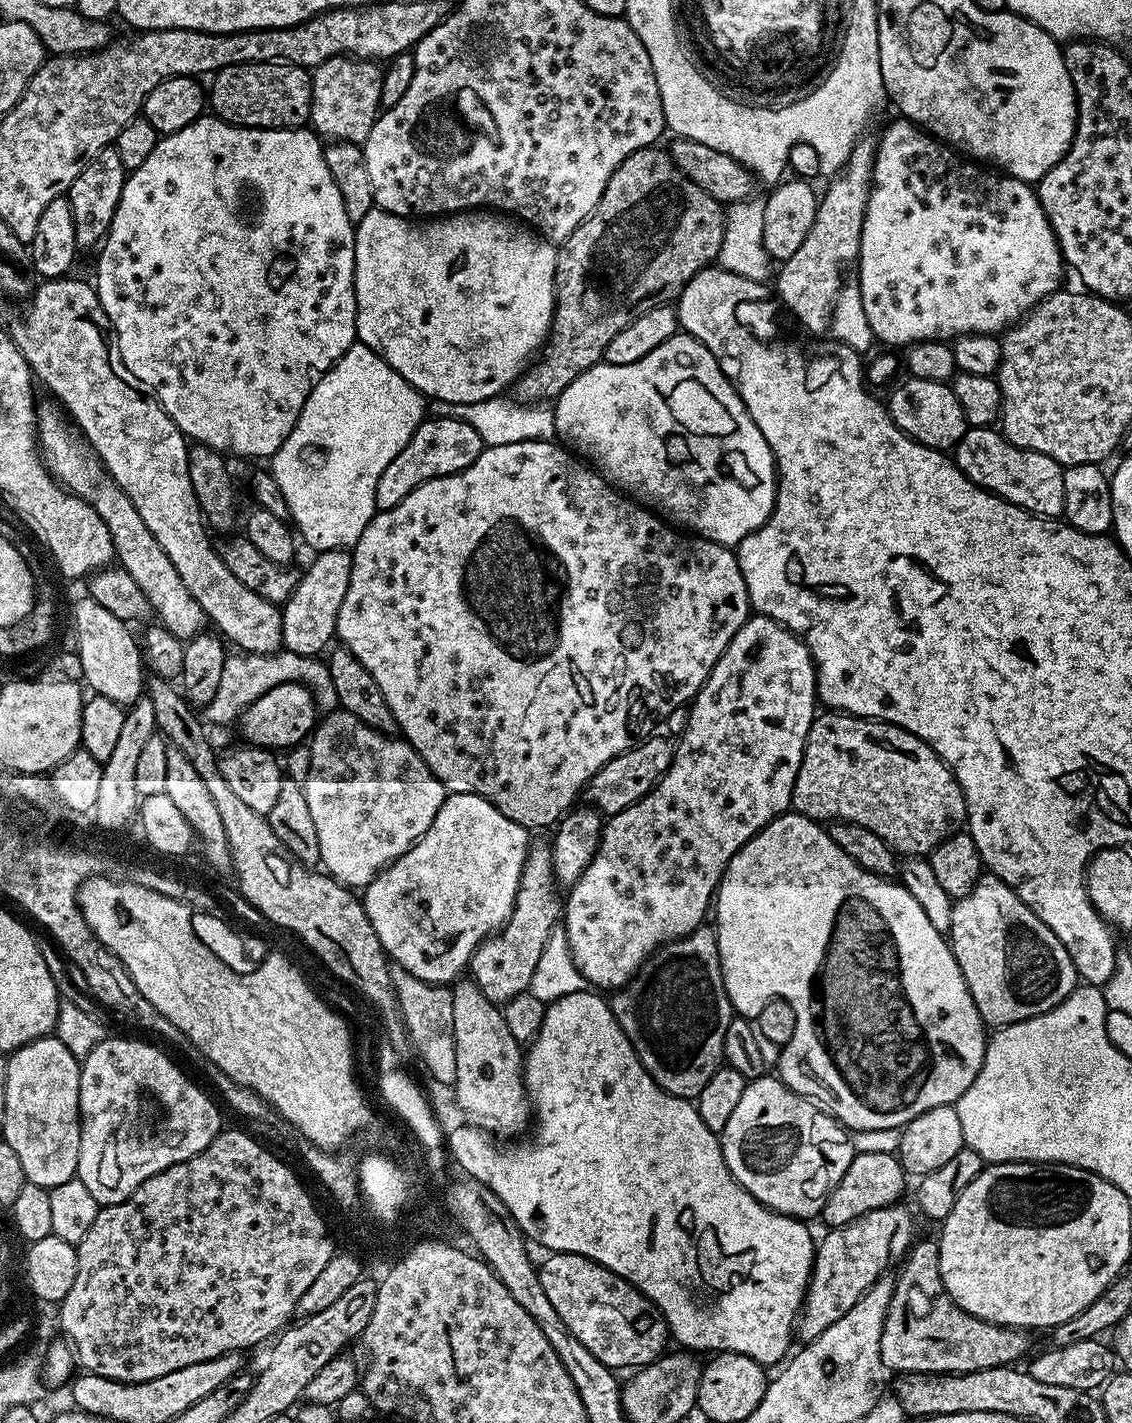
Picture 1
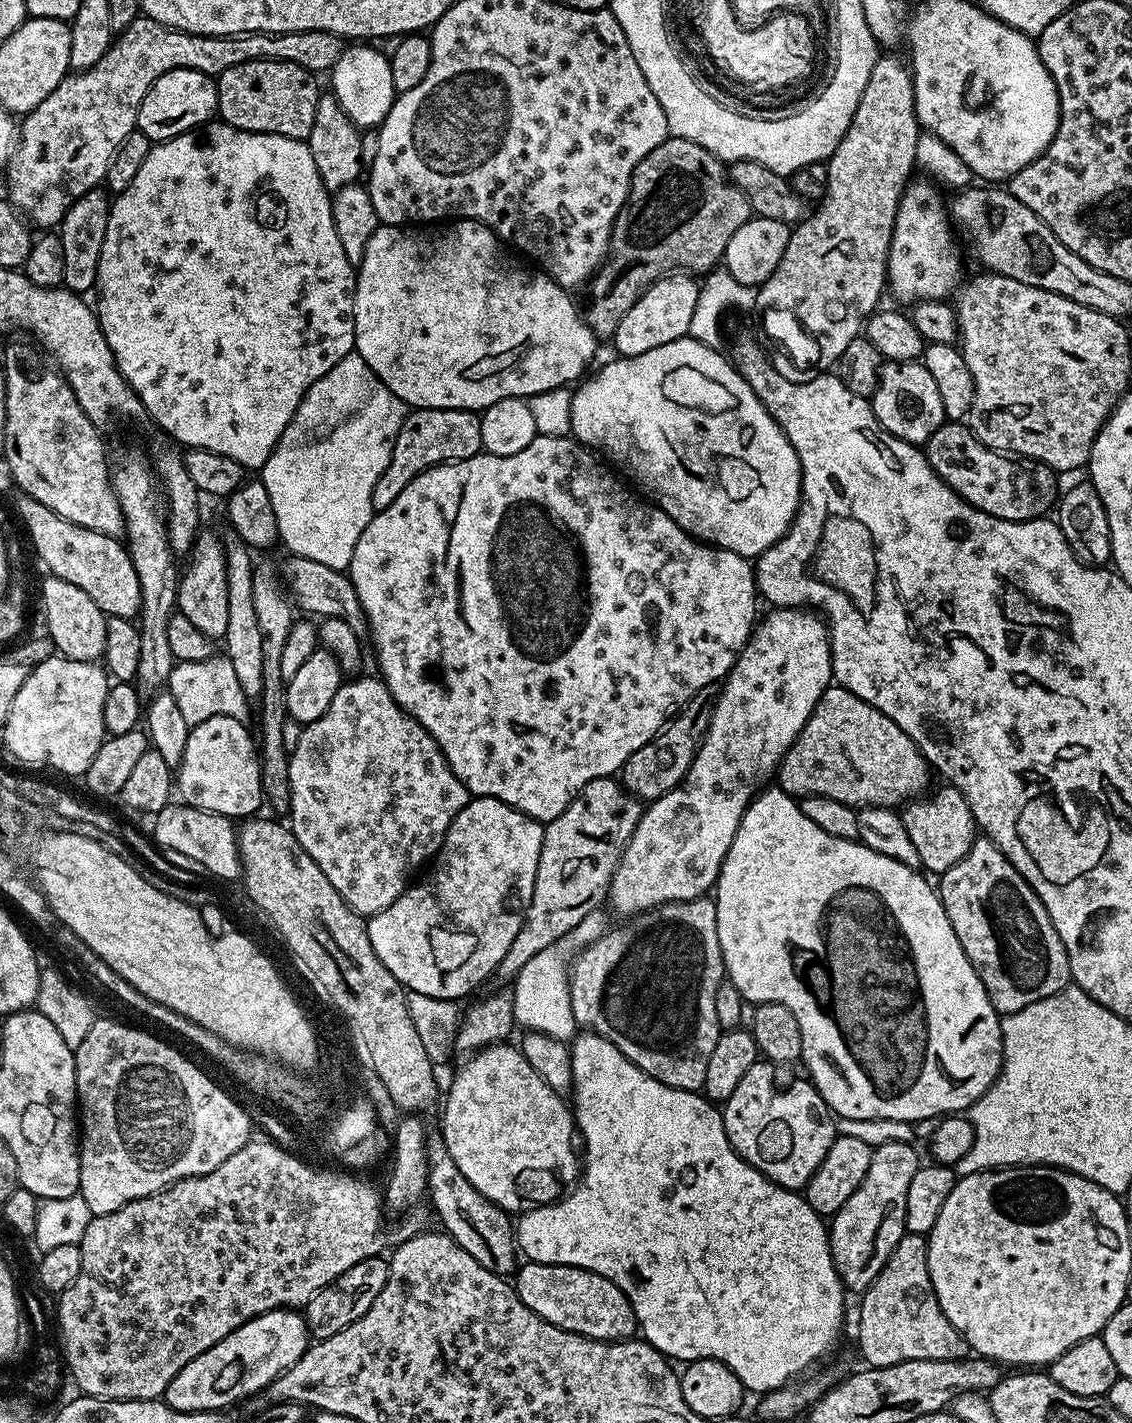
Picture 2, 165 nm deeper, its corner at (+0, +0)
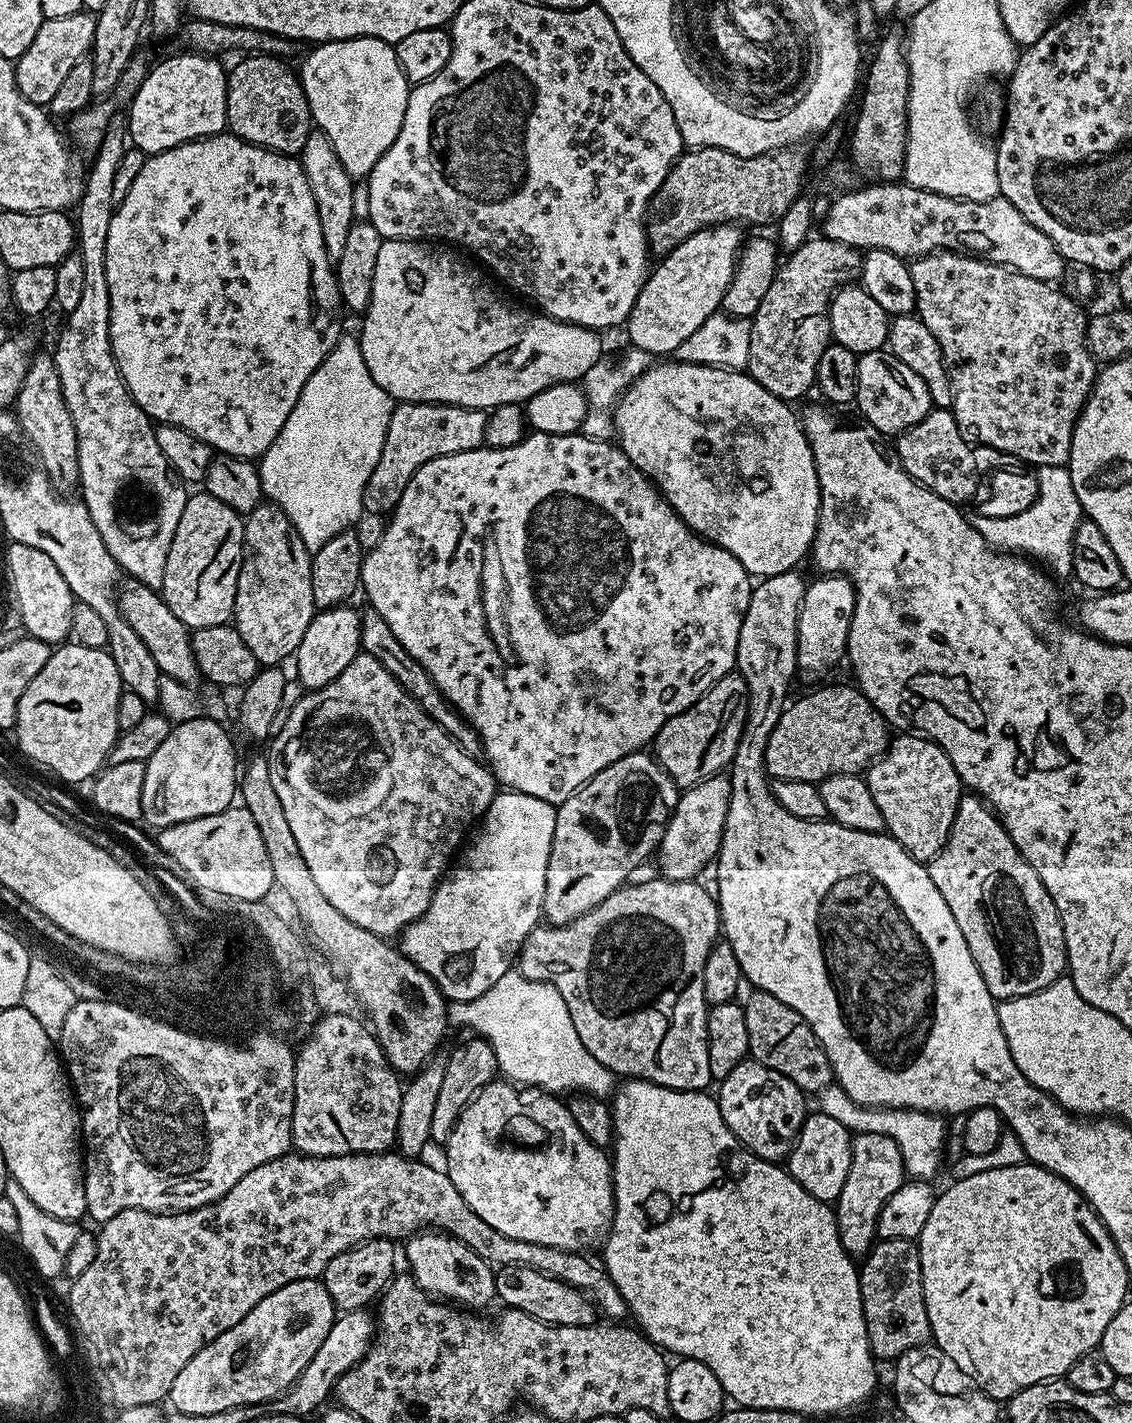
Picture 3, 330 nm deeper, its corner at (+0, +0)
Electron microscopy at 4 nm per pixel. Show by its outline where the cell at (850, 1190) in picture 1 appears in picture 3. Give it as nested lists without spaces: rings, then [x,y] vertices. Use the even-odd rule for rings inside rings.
[[[813,1112],[813,1116],[811,1113],[804,1117],[804,1125],[800,1127],[796,1142],[786,1157],[786,1167],[811,1196],[821,1202],[834,1202],[842,1194],[842,1186],[846,1186],[846,1174],[850,1174],[853,1133],[826,1113]]]

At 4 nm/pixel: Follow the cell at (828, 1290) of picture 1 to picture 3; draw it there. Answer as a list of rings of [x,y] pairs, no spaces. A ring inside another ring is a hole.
[[[857,1132],[853,1135],[850,1174],[846,1174],[846,1186],[842,1186],[842,1194],[834,1201],[840,1241],[849,1256],[863,1258],[871,1252],[877,1239],[878,1214],[882,1214],[886,1198],[905,1183],[902,1154],[893,1140],[886,1138],[886,1134]]]

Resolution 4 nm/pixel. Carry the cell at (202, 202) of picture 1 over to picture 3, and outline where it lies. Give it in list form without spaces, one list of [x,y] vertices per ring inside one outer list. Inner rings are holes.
[[[221,134],[219,136],[205,136],[198,140],[191,140],[188,144],[179,144],[165,152],[157,152],[149,155],[145,159],[142,170],[138,170],[138,178],[134,178],[134,186],[130,186],[130,191],[126,193],[126,198],[122,198],[120,204],[115,205],[112,217],[110,218],[110,230],[106,234],[106,282],[110,286],[110,338],[112,339],[112,357],[116,359],[118,370],[138,406],[157,425],[173,424],[183,430],[194,434],[194,438],[202,438],[217,453],[226,456],[243,456],[245,458],[259,458],[264,455],[264,451],[272,445],[274,438],[286,426],[286,418],[290,418],[290,410],[298,402],[302,394],[302,386],[322,366],[326,354],[334,350],[334,346],[342,335],[340,329],[340,312],[342,305],[340,302],[340,291],[336,281],[333,261],[328,259],[326,246],[322,242],[322,226],[318,222],[318,206],[314,202],[314,194],[310,190],[310,182],[304,173],[304,167],[300,165],[299,159],[294,156],[283,156],[280,152],[271,152],[269,148],[263,148],[257,144],[246,142],[240,136],[231,134]]]

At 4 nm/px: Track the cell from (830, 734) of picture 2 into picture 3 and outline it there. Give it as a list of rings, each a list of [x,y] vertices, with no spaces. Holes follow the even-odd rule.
[[[849,684],[816,688],[809,696],[793,699],[785,707],[762,754],[764,768],[773,781],[797,780],[819,785],[821,780],[834,774],[863,773],[883,754],[890,743],[889,725],[859,687]]]

